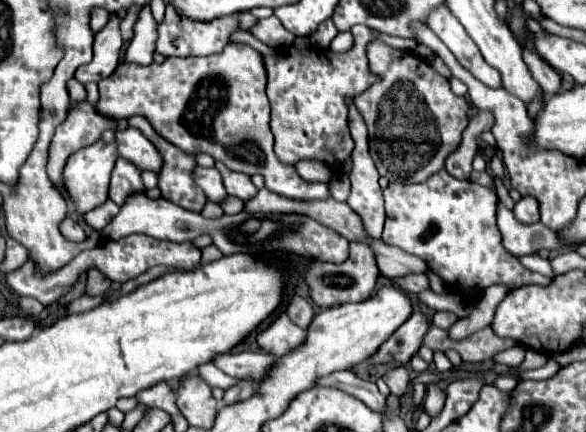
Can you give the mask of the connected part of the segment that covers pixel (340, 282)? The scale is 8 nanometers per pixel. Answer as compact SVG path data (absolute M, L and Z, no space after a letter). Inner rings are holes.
M353 241L351 243L351 255L349 255L347 261L343 261L339 265L313 261L307 267L307 273L305 273L305 281L309 285L311 297L321 307L333 307L333 305L341 305L341 303L365 301L373 293L377 277L379 277L379 269L377 269L375 253L369 247L369 243L363 243L363 241Z

